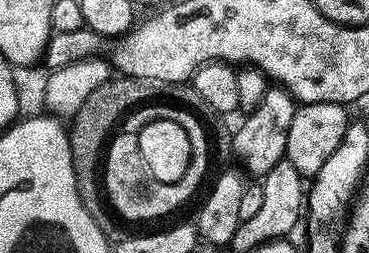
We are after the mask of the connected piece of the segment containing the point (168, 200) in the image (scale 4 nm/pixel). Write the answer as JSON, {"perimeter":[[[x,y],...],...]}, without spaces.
{"perimeter":[[[202,125],[193,126],[188,171],[180,179],[176,179],[176,183],[160,183],[146,170],[146,164],[140,155],[137,132],[115,132],[104,150],[104,164],[100,169],[100,181],[104,186],[105,200],[108,202],[109,208],[122,221],[123,219],[126,221],[154,221],[157,217],[166,217],[169,213],[176,212],[201,187],[202,176],[206,173],[206,164],[209,161],[210,141],[206,138],[206,129]]]}

